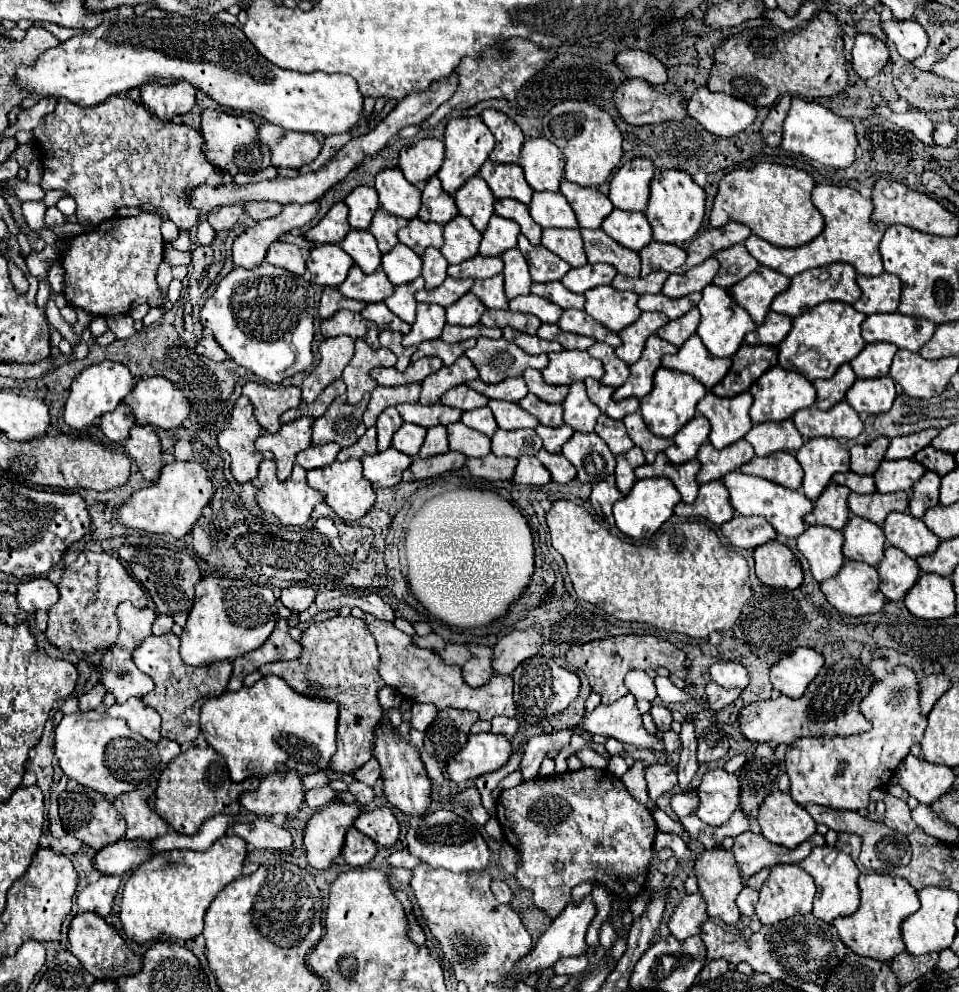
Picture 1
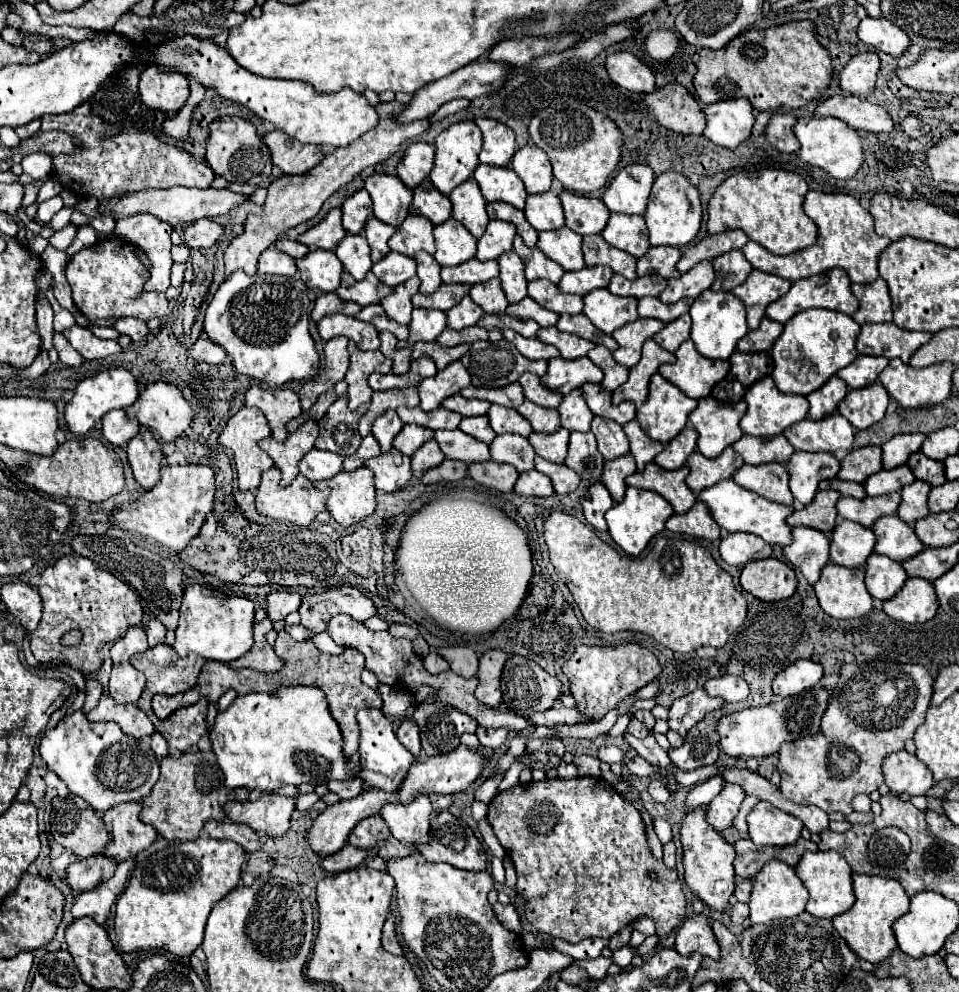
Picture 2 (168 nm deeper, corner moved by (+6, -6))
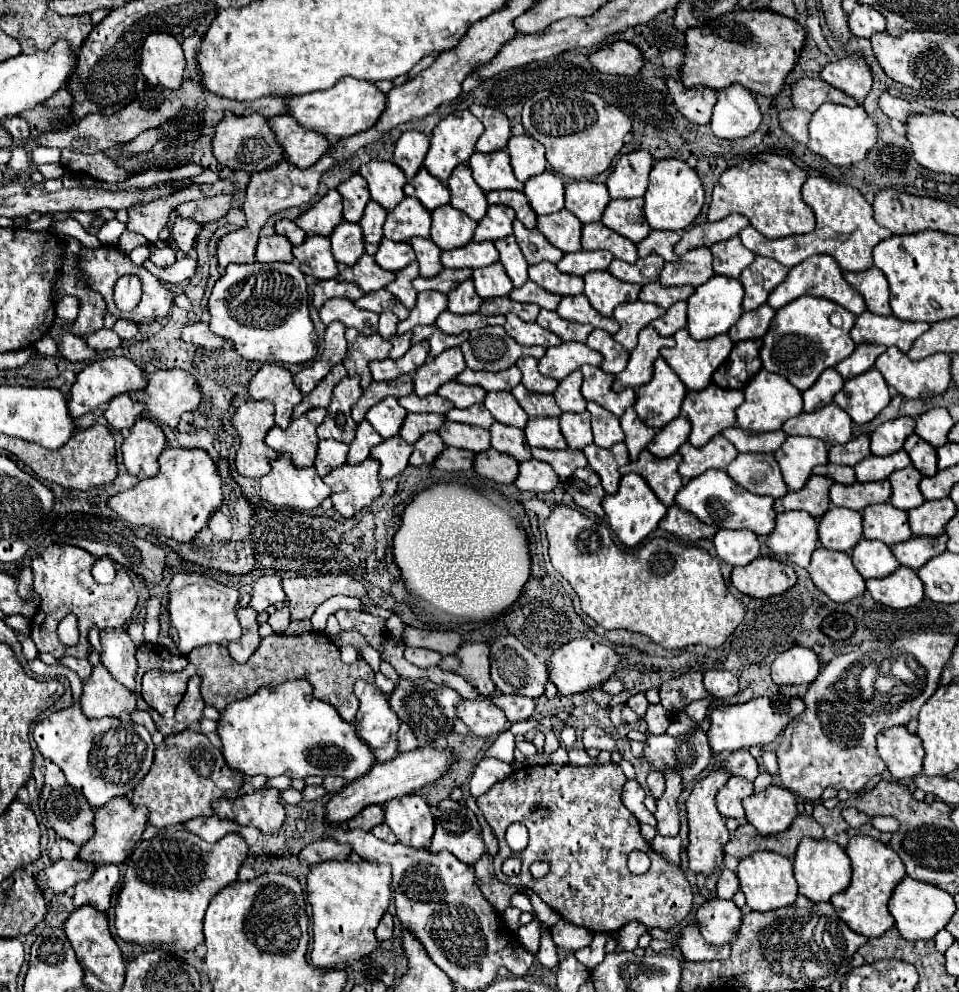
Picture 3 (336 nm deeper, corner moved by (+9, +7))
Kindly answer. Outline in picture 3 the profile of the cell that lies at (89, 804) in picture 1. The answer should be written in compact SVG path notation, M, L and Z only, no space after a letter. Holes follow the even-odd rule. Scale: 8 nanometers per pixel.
M63 786L53 790L45 814L49 826L65 840L83 846L93 836L93 808L79 792L79 814L75 814L75 788Z

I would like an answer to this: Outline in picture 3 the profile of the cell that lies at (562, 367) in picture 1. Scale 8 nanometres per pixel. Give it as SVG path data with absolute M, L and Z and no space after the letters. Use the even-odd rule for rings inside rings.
M563 342L561 346L547 348L545 356L539 360L539 372L543 376L563 380L583 364L599 366L601 354L595 350L589 350L587 344L581 344L581 342Z

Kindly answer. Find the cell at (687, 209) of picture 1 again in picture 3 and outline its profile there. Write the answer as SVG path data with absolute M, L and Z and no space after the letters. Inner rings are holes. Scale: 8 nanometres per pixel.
M669 158L655 162L645 192L645 218L653 230L685 230L705 204L705 194L697 172L683 160Z

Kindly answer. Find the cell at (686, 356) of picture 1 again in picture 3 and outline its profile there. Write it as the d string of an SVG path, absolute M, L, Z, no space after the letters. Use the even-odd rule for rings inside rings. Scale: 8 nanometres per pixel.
M683 328L673 338L677 344L673 348L663 348L661 356L677 372L685 388L695 392L711 384L713 372L725 362L733 348L733 342L727 334L719 334L719 338L699 342L693 340Z

